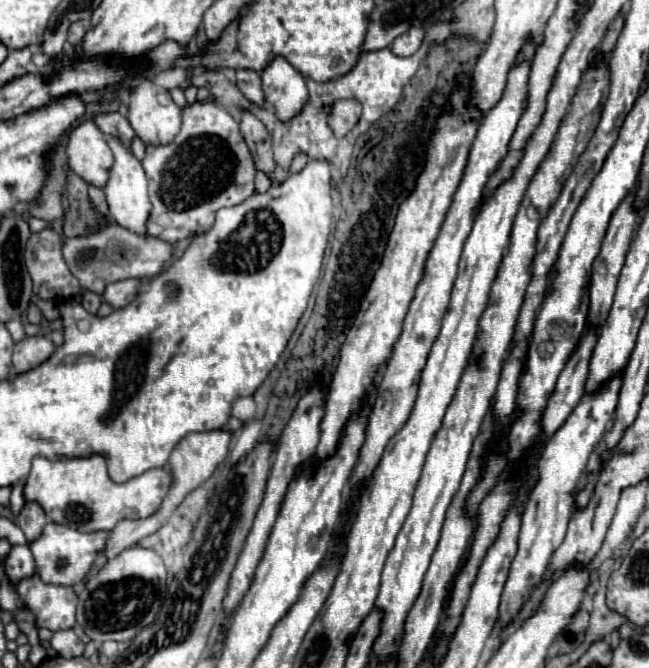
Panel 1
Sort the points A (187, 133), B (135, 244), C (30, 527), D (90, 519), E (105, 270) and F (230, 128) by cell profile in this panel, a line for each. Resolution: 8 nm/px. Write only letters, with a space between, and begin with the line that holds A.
A F
B E
C
D

